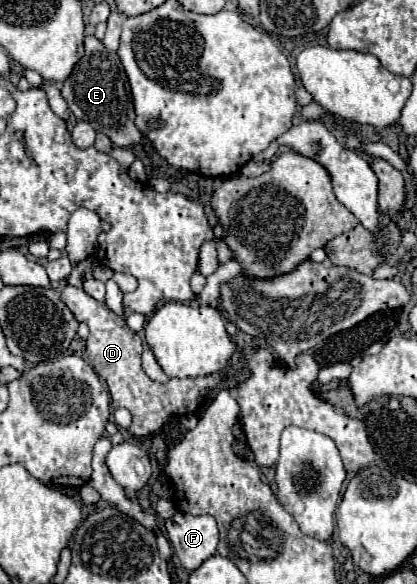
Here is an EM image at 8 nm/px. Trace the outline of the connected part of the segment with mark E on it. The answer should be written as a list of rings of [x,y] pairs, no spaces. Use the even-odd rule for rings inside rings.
[[[94,34],[86,36],[84,46],[86,46],[86,52],[82,60],[74,66],[74,72],[66,78],[62,86],[62,96],[68,102],[70,112],[78,120],[90,122],[98,132],[104,132],[114,146],[132,148],[140,144],[144,134],[140,134],[134,122],[136,112],[134,112],[132,92],[130,92],[130,84],[118,54],[108,52]]]

